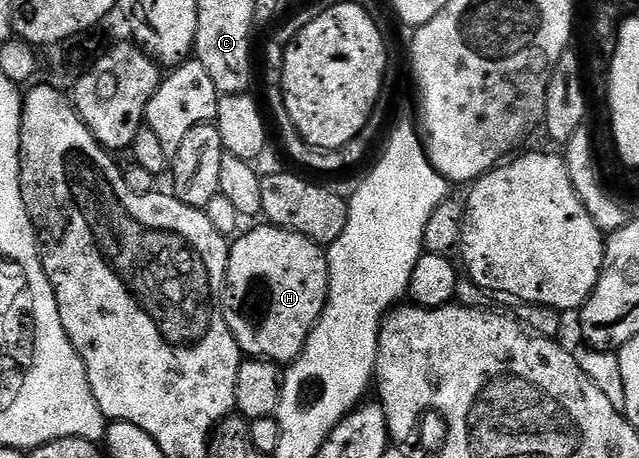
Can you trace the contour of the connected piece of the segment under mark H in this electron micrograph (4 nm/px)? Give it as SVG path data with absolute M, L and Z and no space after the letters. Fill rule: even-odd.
M274 226L262 227L252 232L244 231L230 245L227 281L223 284L221 297L223 317L244 357L272 360L274 364L287 366L303 353L305 342L327 305L327 258L320 245L301 234Z

